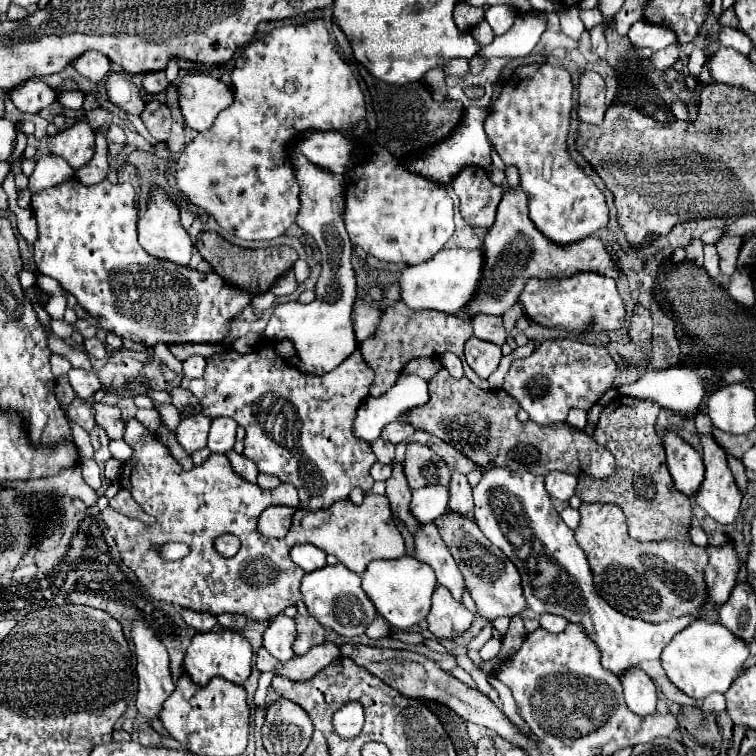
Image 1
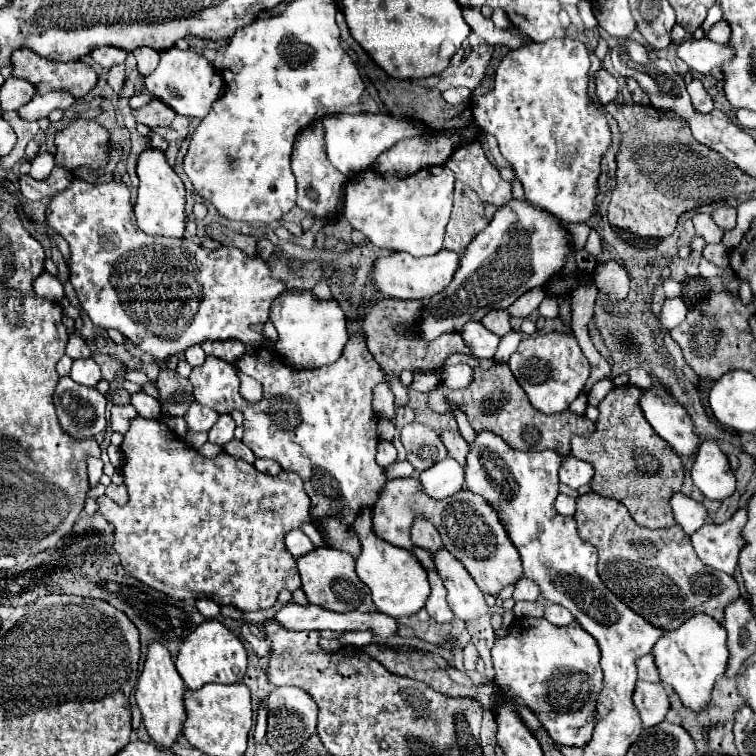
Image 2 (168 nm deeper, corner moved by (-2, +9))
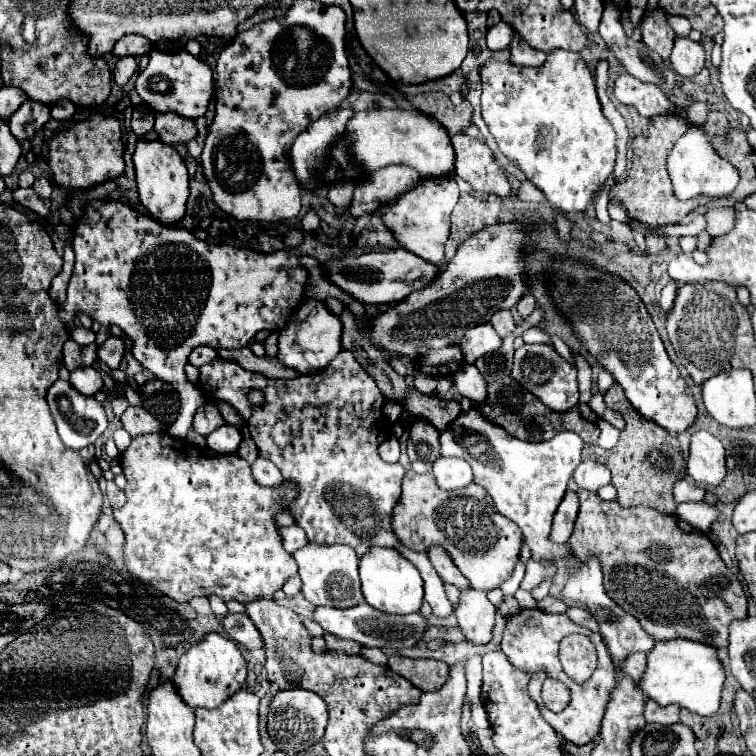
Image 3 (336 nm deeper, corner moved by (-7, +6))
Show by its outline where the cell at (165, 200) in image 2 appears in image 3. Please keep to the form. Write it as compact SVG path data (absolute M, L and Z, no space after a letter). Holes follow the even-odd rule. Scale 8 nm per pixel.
M139 139L137 149L133 153L133 163L141 205L161 225L179 225L187 213L187 199L189 199L189 173L181 155L161 139L153 141Z

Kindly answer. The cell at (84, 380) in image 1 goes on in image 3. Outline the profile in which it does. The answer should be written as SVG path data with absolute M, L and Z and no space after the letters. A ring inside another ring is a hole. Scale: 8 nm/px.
M77 367L75 371L71 371L69 381L85 395L95 395L103 389L103 379L95 367Z

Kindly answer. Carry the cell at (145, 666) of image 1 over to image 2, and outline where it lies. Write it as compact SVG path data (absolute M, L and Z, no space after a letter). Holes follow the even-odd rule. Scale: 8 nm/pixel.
M158 642L150 644L134 696L136 696L136 704L142 712L142 720L144 720L148 736L152 738L152 742L156 746L168 750L182 734L182 724L186 720L186 708L184 708L184 684L182 684L180 674L176 672L176 666L174 666L172 656L166 650L166 646L158 644Z

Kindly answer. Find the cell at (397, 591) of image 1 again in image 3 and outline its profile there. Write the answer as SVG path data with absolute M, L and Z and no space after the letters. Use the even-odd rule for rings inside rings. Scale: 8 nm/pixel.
M371 547L359 561L361 589L365 601L383 613L407 615L417 613L423 603L423 579L419 571L393 547Z

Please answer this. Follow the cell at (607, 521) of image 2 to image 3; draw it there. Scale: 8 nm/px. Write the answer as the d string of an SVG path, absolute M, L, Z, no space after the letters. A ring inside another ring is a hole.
M579 489L577 495L581 507L569 543L579 559L585 559L589 555L601 557L607 595L617 601L627 613L637 617L643 629L657 641L685 637L715 645L723 651L727 647L729 623L733 619L747 617L747 595L737 575L729 571L729 567L719 557L711 539L705 533L689 527L689 523L681 521L679 517L667 517L663 513L655 513L655 509L621 507L617 501L601 501L597 493L583 489Z

